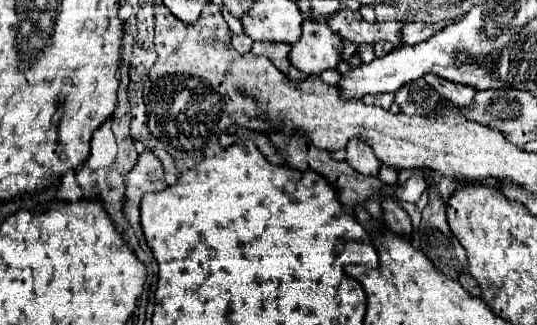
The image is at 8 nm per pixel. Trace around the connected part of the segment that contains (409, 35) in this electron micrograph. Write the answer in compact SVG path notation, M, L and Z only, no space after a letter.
M411 22L411 24L405 24L401 30L401 44L417 44L417 42L425 42L427 38L431 38L437 30L441 30L445 24L419 24L419 22Z

